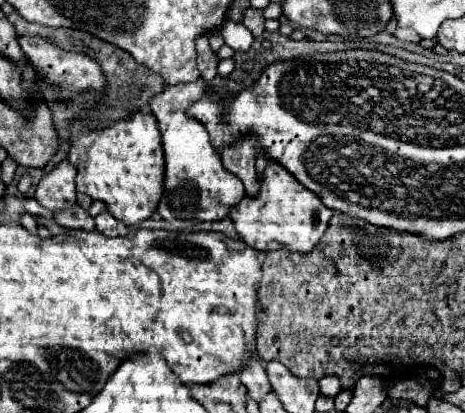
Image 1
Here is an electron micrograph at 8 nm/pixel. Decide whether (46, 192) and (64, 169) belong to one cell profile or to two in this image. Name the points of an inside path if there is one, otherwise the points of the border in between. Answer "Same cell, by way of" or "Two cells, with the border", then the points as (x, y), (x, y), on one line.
Same cell, by way of (42, 191)

